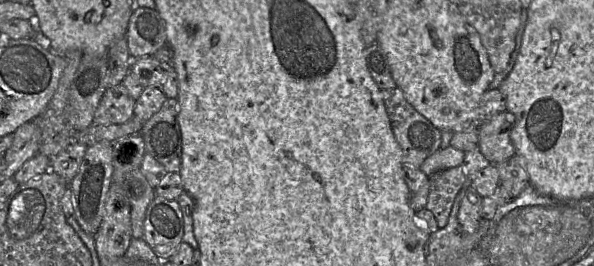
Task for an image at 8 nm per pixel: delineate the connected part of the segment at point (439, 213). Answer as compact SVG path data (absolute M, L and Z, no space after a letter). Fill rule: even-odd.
M462 164L429 176L429 194L425 208L432 212L439 228L446 226L454 199L465 180Z

